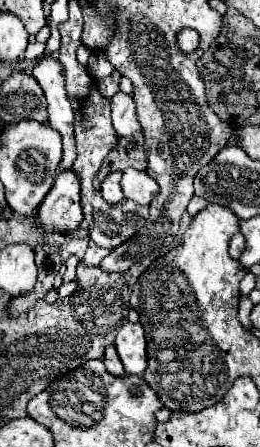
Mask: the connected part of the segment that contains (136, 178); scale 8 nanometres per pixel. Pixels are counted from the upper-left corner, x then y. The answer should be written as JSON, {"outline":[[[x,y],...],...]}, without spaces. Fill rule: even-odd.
{"outline":[[[130,167],[122,175],[122,191],[126,199],[132,199],[140,205],[148,205],[156,197],[158,185],[146,171],[138,171]]]}

